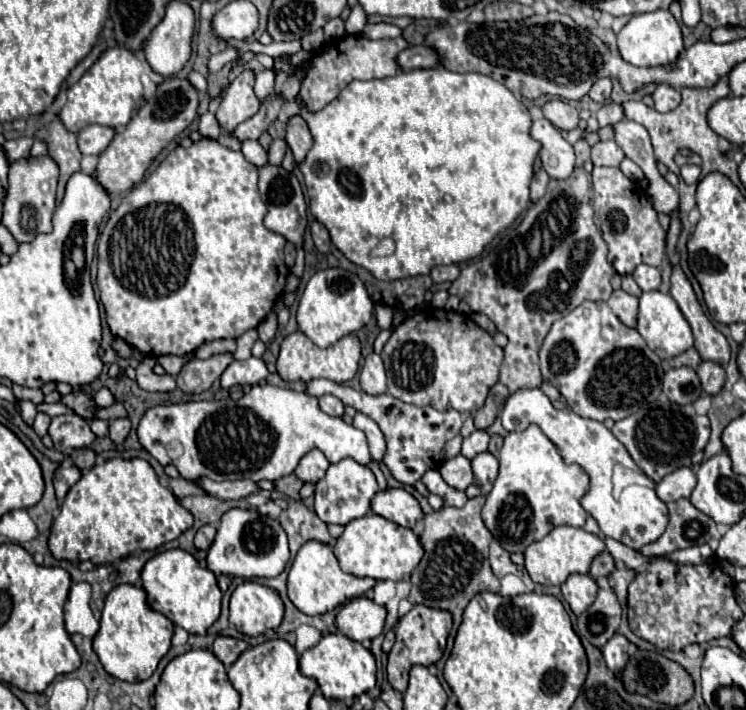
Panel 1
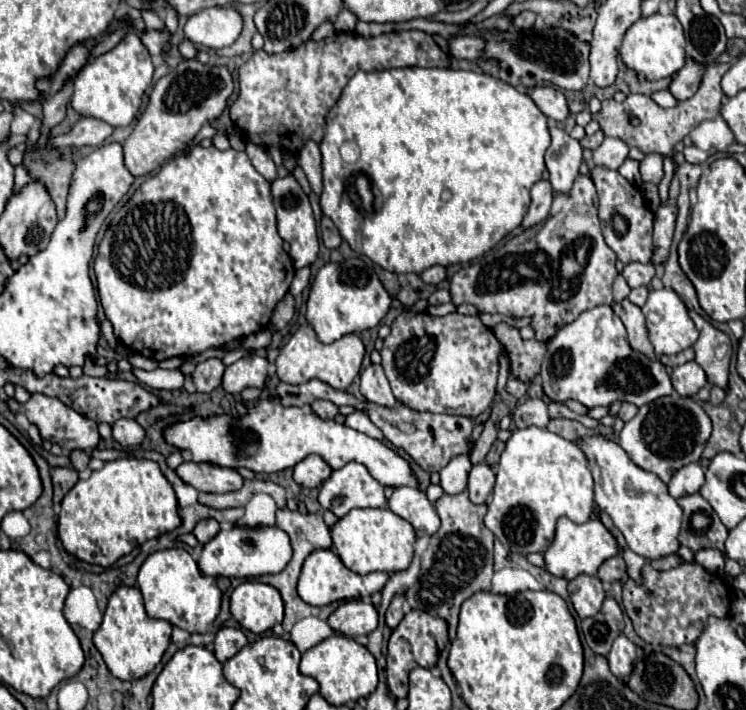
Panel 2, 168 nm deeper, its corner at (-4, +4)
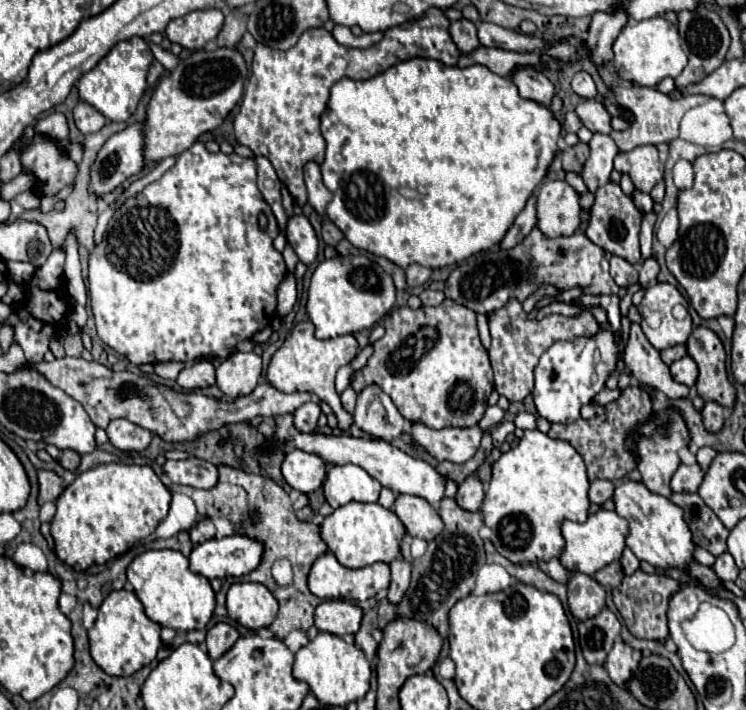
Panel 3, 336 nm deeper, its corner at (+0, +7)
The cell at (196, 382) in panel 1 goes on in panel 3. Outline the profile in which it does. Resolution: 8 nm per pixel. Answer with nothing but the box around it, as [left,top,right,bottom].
[177,361,215,389]

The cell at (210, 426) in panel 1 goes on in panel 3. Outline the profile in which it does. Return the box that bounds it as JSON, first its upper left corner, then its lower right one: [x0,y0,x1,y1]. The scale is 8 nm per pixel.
[269,415,447,507]

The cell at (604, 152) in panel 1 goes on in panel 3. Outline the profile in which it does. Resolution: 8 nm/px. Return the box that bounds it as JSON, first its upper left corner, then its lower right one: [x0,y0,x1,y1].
[581,133,619,193]

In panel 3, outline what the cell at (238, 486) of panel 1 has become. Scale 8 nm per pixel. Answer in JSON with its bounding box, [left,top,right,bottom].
[163,457,217,487]

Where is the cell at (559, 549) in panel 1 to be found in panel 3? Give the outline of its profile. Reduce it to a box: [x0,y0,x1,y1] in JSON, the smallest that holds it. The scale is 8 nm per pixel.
[559,509,629,577]

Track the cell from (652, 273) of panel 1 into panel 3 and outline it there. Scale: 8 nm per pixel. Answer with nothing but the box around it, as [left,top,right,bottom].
[609,257,637,287]

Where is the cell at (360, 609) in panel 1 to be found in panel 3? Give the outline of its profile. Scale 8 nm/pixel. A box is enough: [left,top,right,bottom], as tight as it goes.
[315,601,363,635]

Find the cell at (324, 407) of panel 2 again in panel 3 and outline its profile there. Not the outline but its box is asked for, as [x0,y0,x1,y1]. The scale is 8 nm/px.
[293,401,321,433]

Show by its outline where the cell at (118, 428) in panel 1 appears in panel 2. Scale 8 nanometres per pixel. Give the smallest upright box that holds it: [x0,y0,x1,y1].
[113,418,145,446]

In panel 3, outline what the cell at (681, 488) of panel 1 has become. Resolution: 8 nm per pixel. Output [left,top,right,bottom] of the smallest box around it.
[671,465,703,493]

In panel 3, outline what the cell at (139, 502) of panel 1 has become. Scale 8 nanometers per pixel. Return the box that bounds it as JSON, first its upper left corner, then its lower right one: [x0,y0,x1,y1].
[51,463,169,571]

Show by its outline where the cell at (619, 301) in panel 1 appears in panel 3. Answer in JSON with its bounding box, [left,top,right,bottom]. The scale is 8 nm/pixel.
[625,323,689,399]

